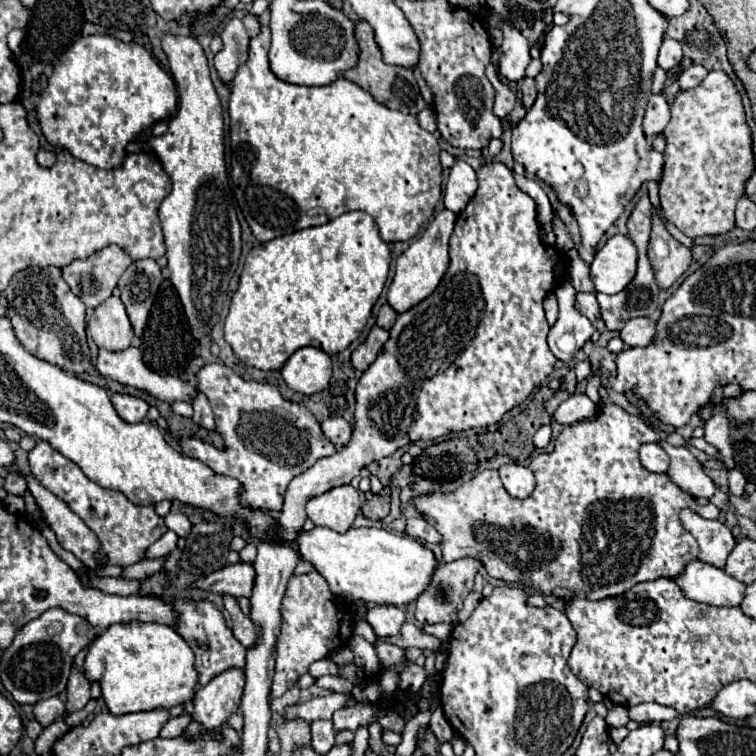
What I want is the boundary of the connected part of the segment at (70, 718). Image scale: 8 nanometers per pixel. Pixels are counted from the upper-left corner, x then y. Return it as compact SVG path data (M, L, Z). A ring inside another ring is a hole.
M91 698L91 700L87 702L87 706L81 708L79 712L71 712L71 714L67 714L67 716L65 716L65 724L69 724L69 726L79 726L79 724L81 724L81 722L95 710L95 706L97 706L97 700Z

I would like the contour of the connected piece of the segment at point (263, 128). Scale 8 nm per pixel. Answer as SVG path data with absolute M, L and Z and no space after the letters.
M261 26L261 34L251 38L249 60L237 70L231 82L228 101L231 146L237 162L241 162L231 164L231 180L235 198L253 236L259 242L269 242L277 236L291 234L293 228L303 230L319 226L351 210L371 214L387 244L417 236L441 198L443 168L435 136L423 130L415 116L377 104L367 90L345 78L337 78L327 86L295 86L281 82L269 68L269 42L269 28Z

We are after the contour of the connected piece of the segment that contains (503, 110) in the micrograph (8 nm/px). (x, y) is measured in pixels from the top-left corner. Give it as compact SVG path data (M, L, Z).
M493 64L487 66L487 78L491 80L491 84L493 84L495 92L497 92L495 104L493 104L493 112L495 112L495 116L505 118L505 116L513 110L513 106L515 106L515 94L513 94L513 92L499 80L497 70L495 70Z

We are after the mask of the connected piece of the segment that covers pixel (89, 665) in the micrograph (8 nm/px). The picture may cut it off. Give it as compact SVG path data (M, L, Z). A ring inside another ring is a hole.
M123 622L113 624L103 630L97 640L91 644L85 658L85 676L89 682L97 680L103 688L103 700L111 714L129 714L129 712L149 712L155 708L173 708L185 704L193 698L195 686L199 684L199 674L195 672L195 654L189 644L165 624L147 624L147 622Z

